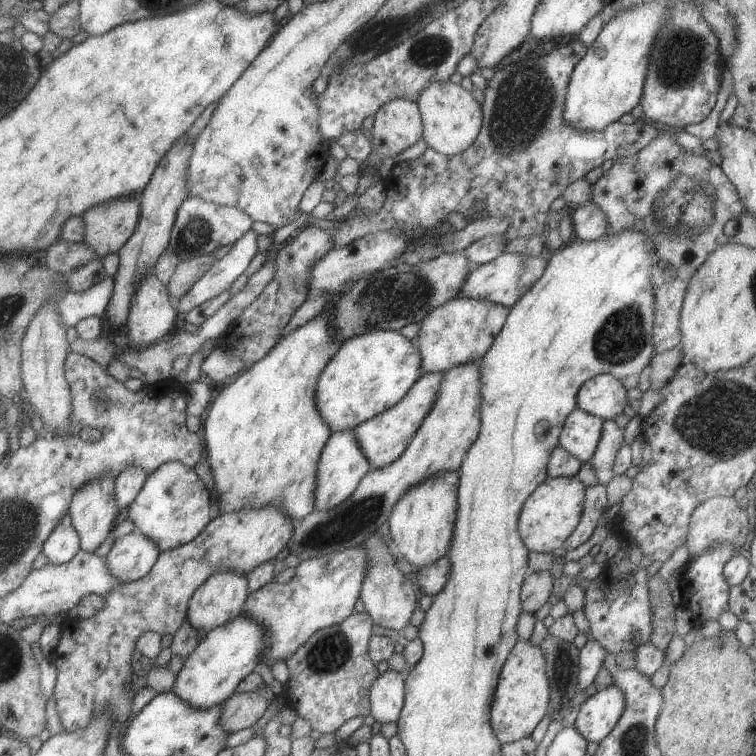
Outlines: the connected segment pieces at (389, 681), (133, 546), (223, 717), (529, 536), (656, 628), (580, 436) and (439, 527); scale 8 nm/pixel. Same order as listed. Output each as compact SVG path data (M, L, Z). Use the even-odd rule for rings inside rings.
M388 669L375 678L369 688L370 714L379 724L397 722L404 702L404 680L401 674Z
M133 530L113 541L104 561L115 580L130 583L143 578L151 570L159 553L154 542Z
M264 686L260 691L233 693L222 704L218 722L227 734L251 727L265 712L274 698L271 689Z
M553 477L539 484L523 502L517 530L528 552L551 553L561 547L580 522L586 488L577 477Z
M657 573L648 578L649 608L651 608L651 634L648 642L663 651L673 638L675 610L667 583Z
M575 407L562 424L558 447L581 463L590 461L601 435L603 421L601 417Z
M445 471L435 473L422 482L411 486L396 502L393 504L391 513L387 522L389 523L389 533L393 542L393 548L396 553L403 556L403 560L410 566L415 566L417 570L429 566L431 562L447 556L451 536L453 536L453 526L457 511L457 490L458 490L458 472Z

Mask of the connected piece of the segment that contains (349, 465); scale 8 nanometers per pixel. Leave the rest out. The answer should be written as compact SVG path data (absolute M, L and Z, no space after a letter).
M352 430L330 434L317 462L314 511L327 511L339 506L351 496L369 470L371 467L352 436Z

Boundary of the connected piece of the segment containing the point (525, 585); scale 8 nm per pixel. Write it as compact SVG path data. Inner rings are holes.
M547 571L528 572L520 587L521 609L530 615L546 604L551 596L553 577Z

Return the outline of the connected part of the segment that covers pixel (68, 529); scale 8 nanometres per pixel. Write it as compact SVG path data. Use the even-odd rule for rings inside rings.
M67 512L44 540L42 553L46 556L48 563L61 564L67 562L79 549L78 534Z

